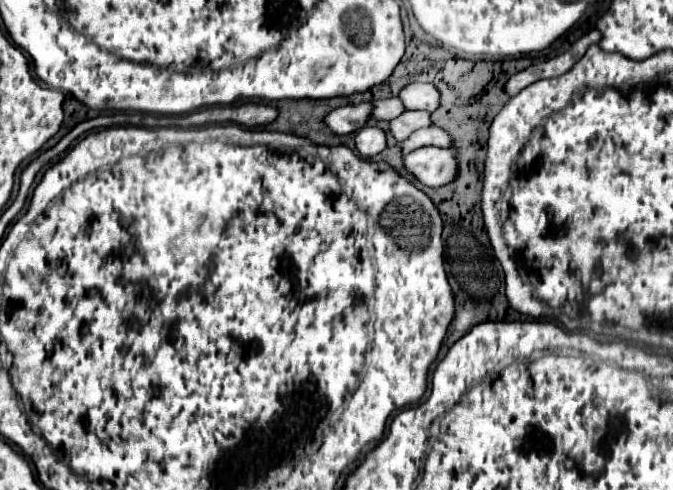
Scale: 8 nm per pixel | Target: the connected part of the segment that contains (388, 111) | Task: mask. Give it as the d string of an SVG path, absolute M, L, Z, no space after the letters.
M398 97L374 101L374 119L380 119L380 121L392 121L398 115L402 115L404 111L406 111L406 107Z

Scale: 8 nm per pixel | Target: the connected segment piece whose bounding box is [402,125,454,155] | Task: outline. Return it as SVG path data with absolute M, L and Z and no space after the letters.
M430 125L430 127L424 127L424 129L418 129L410 139L406 139L402 143L402 153L408 155L412 153L414 149L420 149L420 147L426 147L426 145L434 145L434 147L452 147L454 145L454 139L450 133L446 133L444 129L436 127L436 125Z

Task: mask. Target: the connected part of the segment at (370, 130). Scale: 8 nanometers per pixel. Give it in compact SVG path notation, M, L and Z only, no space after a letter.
M364 127L356 135L356 149L362 157L374 157L386 147L386 133L380 127Z

